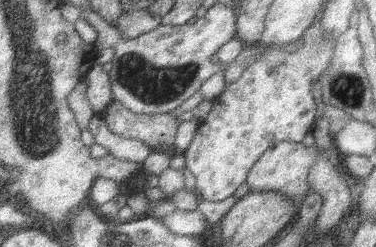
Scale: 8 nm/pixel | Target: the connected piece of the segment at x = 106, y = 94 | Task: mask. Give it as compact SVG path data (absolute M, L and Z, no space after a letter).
M97 63L87 75L87 83L89 83L87 95L89 95L93 111L97 111L99 115L105 115L109 105L115 103L113 87L111 87L111 73L105 71L105 65Z

